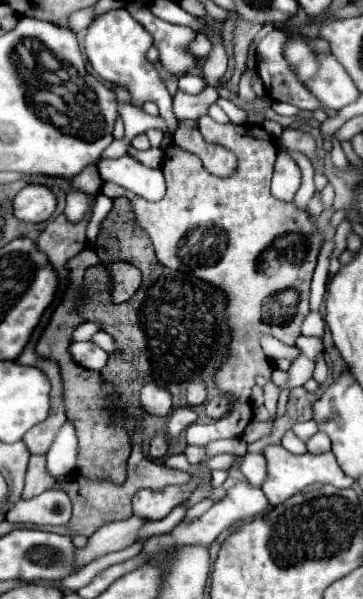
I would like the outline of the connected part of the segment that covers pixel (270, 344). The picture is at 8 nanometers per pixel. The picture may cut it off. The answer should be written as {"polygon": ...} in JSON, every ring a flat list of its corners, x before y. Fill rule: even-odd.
{"polygon":[[264,334,260,338,260,346,264,350,264,354,270,358,270,360,280,360,280,358,290,358,294,360,298,356,298,348,296,346,288,346,284,342,280,342,278,338,270,336,270,334]]}

